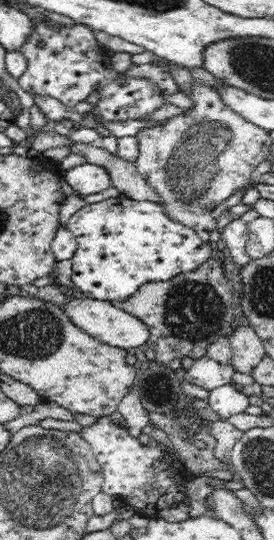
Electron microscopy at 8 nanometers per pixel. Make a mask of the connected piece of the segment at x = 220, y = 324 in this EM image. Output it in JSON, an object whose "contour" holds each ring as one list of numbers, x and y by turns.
{"contour":[[211,257,194,271,165,282,144,284,129,300,121,302,121,309,149,328,150,338,145,347,153,348,156,362,169,365,177,359,195,361,206,357,207,347,220,337,230,337,235,315,232,294,233,287,225,277,220,261]]}

